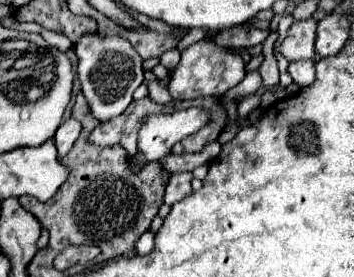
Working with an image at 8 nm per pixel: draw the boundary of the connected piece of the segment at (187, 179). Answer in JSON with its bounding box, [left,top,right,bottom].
[163,173,193,205]

